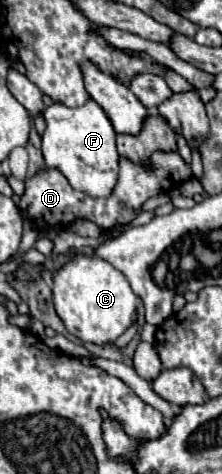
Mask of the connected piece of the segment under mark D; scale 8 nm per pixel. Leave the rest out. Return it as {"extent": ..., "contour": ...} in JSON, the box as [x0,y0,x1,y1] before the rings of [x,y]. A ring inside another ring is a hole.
{"extent":[18,151,194,231],"contour":[[[154,151],[148,159],[148,165],[136,165],[130,159],[120,157],[118,165],[120,165],[118,181],[112,193],[108,197],[98,197],[98,199],[72,189],[60,171],[42,167],[24,181],[26,189],[24,195],[20,197],[18,207],[38,231],[50,231],[50,229],[66,231],[68,225],[72,225],[74,221],[92,221],[100,227],[100,231],[112,231],[120,225],[132,223],[138,217],[142,205],[150,197],[156,197],[162,191],[168,193],[194,177],[190,163],[186,163],[178,151]]]}

